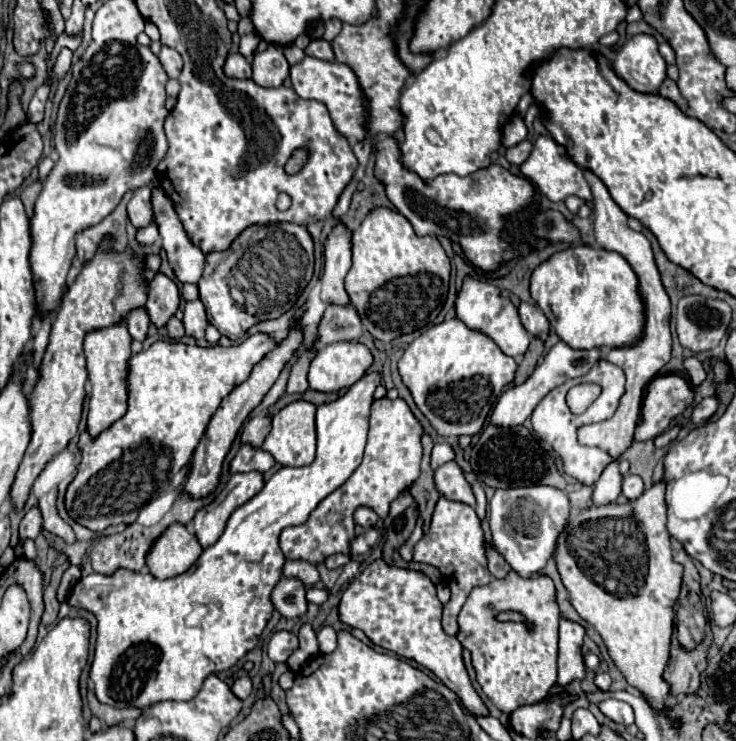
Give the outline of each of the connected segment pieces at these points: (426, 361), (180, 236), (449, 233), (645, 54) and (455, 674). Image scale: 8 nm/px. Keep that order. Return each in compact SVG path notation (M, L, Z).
M448 319L430 327L408 345L398 361L398 371L414 403L438 435L460 437L482 429L504 387L514 379L516 361L506 357L482 331L466 327L460 319Z
M160 185L152 187L152 211L154 223L158 225L162 237L162 247L176 279L182 283L198 283L204 271L204 253L190 241L172 201L166 197Z
M380 137L376 143L376 175L386 183L386 195L394 207L412 223L418 235L444 235L460 243L464 257L474 268L494 271L498 263L516 255L516 247L502 241L500 231L504 217L530 205L534 189L524 177L512 175L500 165L490 165L468 177L438 175L428 185L400 163L400 149L392 137Z
M650 33L630 37L614 61L614 71L640 93L656 93L666 77L666 61L658 51L658 41Z
M378 559L366 565L364 571L354 577L354 581L342 591L338 603L338 617L344 625L364 631L376 645L430 669L450 691L460 697L462 705L472 715L488 717L488 707L474 691L462 663L460 641L446 635L440 625L442 603L438 601L436 587L428 575L420 571L392 567L386 565L384 559Z

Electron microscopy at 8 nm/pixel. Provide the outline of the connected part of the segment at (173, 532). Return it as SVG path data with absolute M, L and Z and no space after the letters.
M172 523L150 545L146 553L146 565L154 577L168 579L188 571L196 563L200 553L202 547L196 535L182 523Z

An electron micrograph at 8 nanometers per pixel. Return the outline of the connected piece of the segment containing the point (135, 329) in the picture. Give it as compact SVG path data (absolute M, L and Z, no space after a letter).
M144 307L132 309L132 311L130 311L130 317L128 317L126 321L128 321L128 331L130 331L132 339L144 341L146 331L148 331L148 327L150 327L150 317L148 317L148 311L146 311Z

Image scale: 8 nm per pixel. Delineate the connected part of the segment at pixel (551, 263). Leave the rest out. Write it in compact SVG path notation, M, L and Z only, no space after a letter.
M576 245L558 251L532 271L530 295L536 301L536 305L542 309L546 319L550 321L550 327L572 349L626 347L632 345L642 335L644 305L638 295L638 279L632 267L628 265L628 261L618 253L590 245Z

